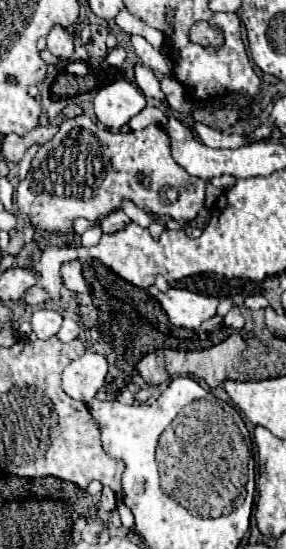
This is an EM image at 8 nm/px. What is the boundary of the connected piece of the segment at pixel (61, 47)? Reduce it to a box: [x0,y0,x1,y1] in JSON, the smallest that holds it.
[48,25,74,59]

